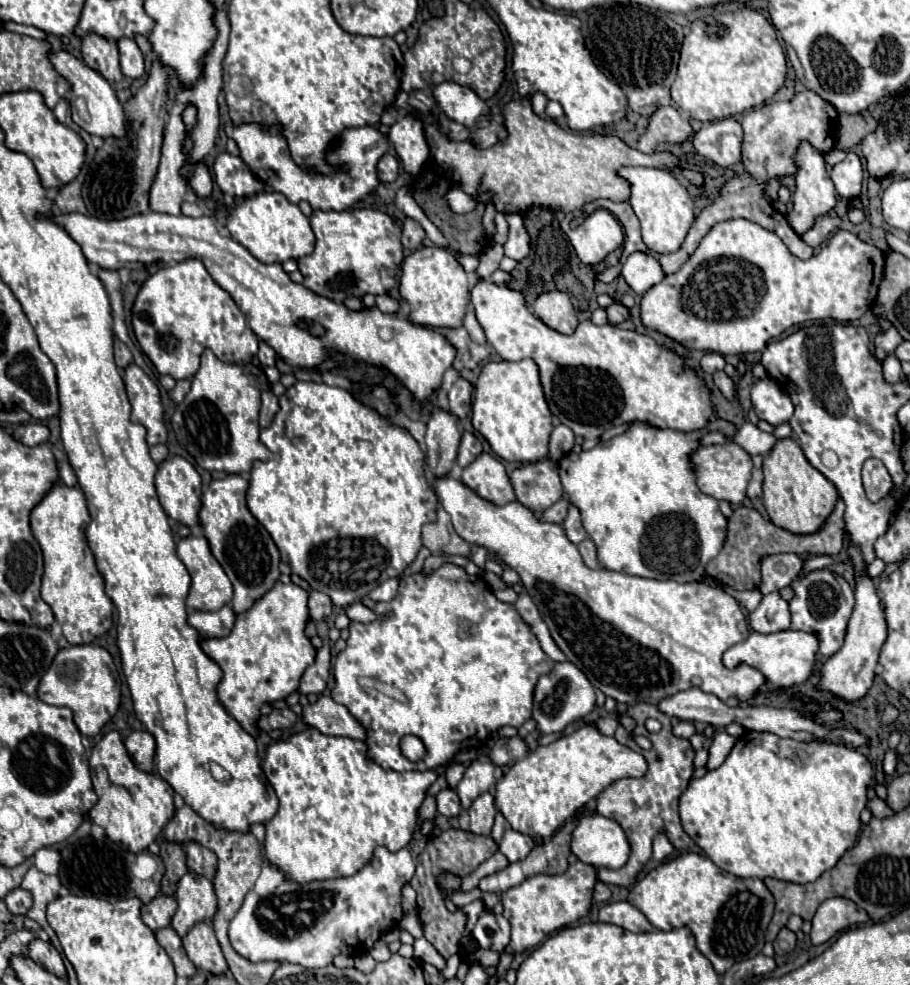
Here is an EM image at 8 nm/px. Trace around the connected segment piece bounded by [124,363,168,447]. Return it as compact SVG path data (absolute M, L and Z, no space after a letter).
M134 363L124 369L124 383L126 383L126 393L132 405L132 421L146 427L148 445L152 447L158 443L166 443L168 431L162 421L164 407L162 407L158 387Z

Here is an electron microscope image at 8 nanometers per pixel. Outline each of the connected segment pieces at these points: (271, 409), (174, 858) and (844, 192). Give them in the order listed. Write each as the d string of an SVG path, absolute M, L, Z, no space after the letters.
M262 391L262 407L260 407L260 427L268 427L280 409L278 397L272 391Z
M162 841L160 843L160 857L166 863L166 875L162 879L162 893L172 897L176 893L176 883L188 871L188 867L186 867L186 853L184 853L182 845Z
M852 151L846 153L846 159L836 163L830 171L830 179L834 181L836 193L844 199L856 199L860 195L862 189L862 179L864 179L864 171L862 171L862 163L860 157Z

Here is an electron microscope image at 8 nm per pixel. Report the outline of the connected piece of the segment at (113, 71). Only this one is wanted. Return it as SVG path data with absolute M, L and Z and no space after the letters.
M88 33L82 39L82 59L88 67L104 75L110 83L118 83L124 75L118 63L118 47L114 41L104 39L102 35Z

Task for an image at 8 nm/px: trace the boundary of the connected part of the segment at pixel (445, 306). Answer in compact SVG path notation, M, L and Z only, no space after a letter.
M420 247L402 263L400 297L408 303L408 319L426 327L462 327L468 307L468 275L454 255L440 247Z

